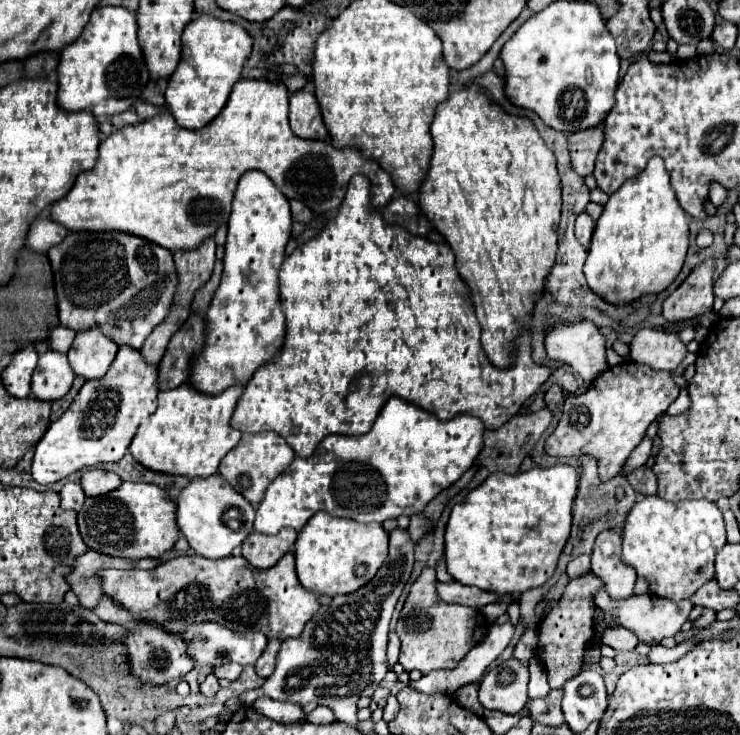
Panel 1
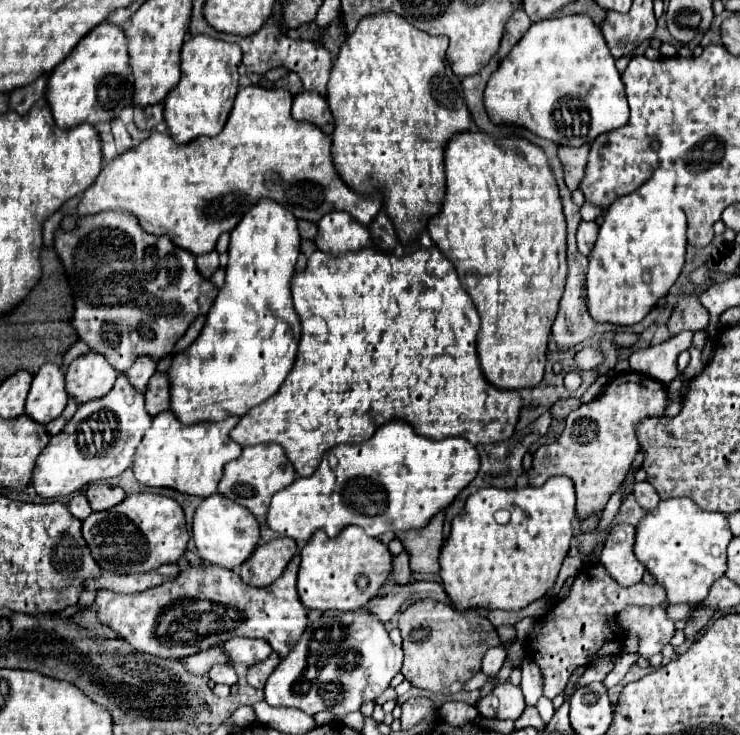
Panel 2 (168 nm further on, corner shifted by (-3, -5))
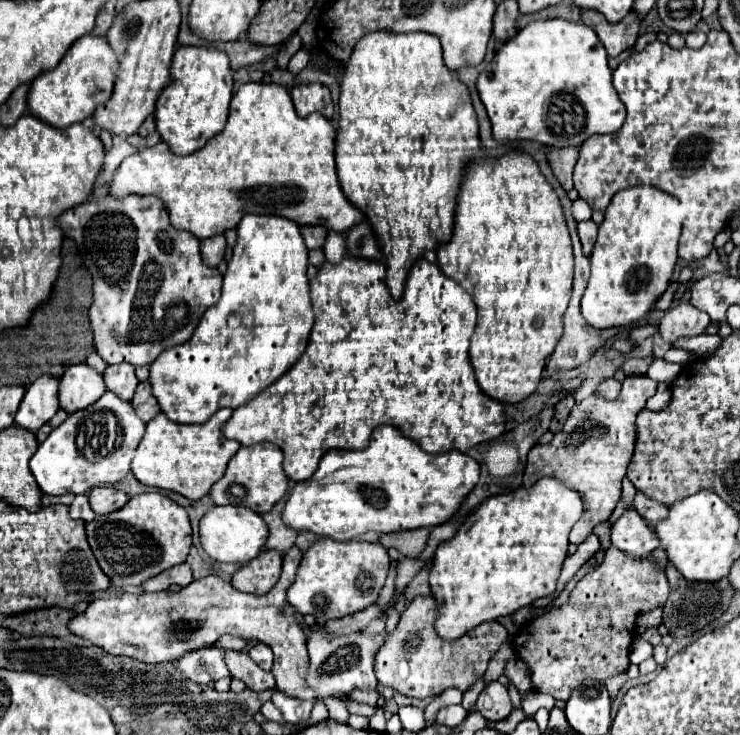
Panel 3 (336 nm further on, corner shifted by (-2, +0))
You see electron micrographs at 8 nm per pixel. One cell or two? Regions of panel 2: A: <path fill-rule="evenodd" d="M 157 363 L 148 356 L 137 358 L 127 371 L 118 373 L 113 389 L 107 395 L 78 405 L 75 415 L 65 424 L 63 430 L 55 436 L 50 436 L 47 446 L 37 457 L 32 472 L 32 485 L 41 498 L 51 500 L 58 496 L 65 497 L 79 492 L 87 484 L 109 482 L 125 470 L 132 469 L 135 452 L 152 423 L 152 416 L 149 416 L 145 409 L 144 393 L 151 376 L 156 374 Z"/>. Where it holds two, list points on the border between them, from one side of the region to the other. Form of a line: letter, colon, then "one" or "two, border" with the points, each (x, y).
A: two, border (122, 372), (129, 382), (138, 391), (143, 393)

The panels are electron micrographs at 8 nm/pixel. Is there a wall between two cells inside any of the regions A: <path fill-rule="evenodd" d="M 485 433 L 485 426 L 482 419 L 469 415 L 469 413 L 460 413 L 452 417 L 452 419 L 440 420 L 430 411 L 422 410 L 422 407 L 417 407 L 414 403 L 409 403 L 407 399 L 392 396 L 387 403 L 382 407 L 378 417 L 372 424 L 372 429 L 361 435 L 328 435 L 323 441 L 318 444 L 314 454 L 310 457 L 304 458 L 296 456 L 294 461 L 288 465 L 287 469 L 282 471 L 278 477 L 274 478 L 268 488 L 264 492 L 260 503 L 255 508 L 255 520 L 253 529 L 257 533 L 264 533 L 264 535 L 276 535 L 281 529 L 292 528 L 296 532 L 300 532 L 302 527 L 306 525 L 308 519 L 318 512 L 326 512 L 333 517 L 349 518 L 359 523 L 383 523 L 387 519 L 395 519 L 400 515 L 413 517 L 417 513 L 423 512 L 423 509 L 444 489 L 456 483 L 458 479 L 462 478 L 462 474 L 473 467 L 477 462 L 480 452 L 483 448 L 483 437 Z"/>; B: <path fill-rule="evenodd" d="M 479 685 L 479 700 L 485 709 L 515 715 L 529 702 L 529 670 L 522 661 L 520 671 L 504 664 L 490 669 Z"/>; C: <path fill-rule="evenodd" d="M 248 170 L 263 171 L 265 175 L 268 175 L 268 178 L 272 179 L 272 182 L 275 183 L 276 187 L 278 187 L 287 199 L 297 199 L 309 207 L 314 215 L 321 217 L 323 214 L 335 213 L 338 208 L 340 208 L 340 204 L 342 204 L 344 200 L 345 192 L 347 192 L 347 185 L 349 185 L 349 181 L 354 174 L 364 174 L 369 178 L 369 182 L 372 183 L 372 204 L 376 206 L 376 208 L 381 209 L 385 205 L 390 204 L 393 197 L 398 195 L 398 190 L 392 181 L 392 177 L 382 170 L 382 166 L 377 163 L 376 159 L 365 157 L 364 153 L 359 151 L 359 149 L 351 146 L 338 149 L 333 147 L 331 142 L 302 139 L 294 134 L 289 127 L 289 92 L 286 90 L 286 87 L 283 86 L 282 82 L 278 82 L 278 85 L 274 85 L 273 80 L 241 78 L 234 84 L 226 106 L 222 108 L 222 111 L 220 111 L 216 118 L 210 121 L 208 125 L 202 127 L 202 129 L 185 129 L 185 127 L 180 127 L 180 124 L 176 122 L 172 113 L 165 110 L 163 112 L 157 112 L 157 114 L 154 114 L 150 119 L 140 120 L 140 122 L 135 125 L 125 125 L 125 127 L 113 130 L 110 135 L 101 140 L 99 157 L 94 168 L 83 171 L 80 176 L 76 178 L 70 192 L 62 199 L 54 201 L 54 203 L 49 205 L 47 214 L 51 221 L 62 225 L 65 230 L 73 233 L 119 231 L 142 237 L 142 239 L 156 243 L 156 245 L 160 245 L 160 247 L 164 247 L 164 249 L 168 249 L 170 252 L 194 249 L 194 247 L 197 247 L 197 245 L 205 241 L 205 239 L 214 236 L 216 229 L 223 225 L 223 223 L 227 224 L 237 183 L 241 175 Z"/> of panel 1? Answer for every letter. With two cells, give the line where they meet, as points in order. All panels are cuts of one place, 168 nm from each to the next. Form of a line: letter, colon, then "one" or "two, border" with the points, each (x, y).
A: one
B: one
C: one

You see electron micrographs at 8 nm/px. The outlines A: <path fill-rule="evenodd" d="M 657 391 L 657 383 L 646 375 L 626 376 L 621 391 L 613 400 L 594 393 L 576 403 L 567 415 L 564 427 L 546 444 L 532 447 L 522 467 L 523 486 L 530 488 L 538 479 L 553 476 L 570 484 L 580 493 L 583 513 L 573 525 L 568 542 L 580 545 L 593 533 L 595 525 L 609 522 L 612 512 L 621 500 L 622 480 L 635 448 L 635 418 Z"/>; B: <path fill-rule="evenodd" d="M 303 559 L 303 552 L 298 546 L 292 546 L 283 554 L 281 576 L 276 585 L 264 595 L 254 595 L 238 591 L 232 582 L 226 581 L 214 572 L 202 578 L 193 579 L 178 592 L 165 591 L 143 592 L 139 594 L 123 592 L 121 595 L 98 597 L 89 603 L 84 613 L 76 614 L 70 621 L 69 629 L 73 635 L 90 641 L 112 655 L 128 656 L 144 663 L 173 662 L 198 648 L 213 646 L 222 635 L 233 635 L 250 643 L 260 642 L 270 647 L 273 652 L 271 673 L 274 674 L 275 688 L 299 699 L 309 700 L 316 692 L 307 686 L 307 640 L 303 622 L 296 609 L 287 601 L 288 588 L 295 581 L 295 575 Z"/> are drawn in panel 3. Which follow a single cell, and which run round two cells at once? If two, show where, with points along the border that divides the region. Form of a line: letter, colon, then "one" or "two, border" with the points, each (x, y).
A: one
B: one

